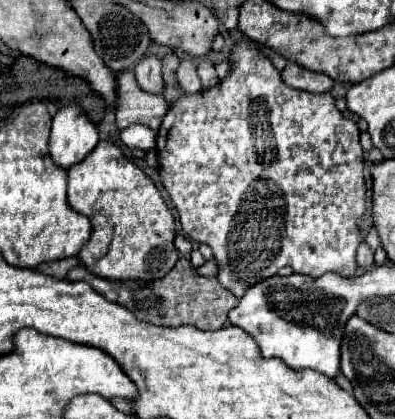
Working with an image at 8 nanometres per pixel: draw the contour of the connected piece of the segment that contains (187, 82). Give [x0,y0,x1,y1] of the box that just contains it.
[177,61,201,93]

